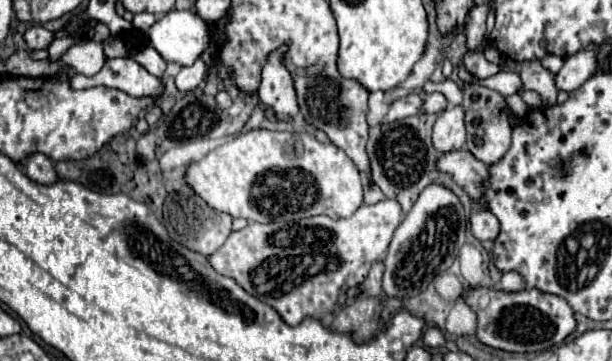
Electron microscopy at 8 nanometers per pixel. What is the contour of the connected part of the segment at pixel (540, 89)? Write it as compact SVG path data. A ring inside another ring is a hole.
M537 59L523 63L521 79L523 79L523 89L537 91L543 99L543 105L555 105L555 97L557 97L555 75L549 69L543 69Z

